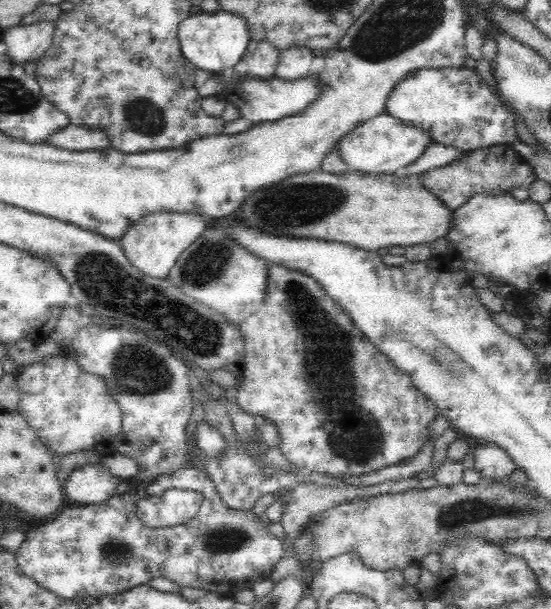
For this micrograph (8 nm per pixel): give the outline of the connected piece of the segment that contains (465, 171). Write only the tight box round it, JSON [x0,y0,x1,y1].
[419,144,535,212]

